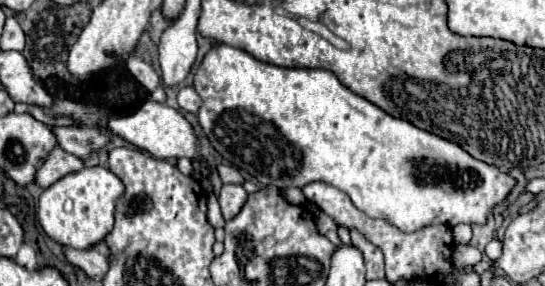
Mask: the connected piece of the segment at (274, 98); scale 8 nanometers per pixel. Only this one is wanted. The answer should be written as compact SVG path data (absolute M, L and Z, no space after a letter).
M214 46L202 60L202 66L198 68L196 76L194 76L194 84L196 84L196 92L200 94L200 98L204 100L202 108L198 111L198 122L204 128L206 136L210 138L210 142L214 144L214 148L222 154L222 158L226 158L228 162L232 162L236 168L246 170L256 182L260 182L262 186L272 184L278 186L280 190L286 188L304 188L310 182L326 182L336 186L338 190L346 192L350 196L350 200L354 202L354 206L358 210L362 210L366 216L370 218L380 218L386 220L388 224L400 228L402 232L416 232L424 226L436 226L436 224L448 224L448 226L456 226L456 224L486 224L488 216L492 212L492 208L500 206L506 196L512 192L516 180L508 174L502 172L496 166L490 166L486 162L480 162L476 158L472 158L466 150L462 150L458 144L448 142L444 138L438 138L426 130L416 128L414 124L410 124L408 120L402 118L394 118L388 112L384 112L380 106L368 102L366 98L354 94L352 90L348 90L344 84L340 84L340 80L330 72L330 70L308 70L308 68L280 68L274 64L266 64L256 60L252 54L248 54L246 50L234 48L234 46Z

